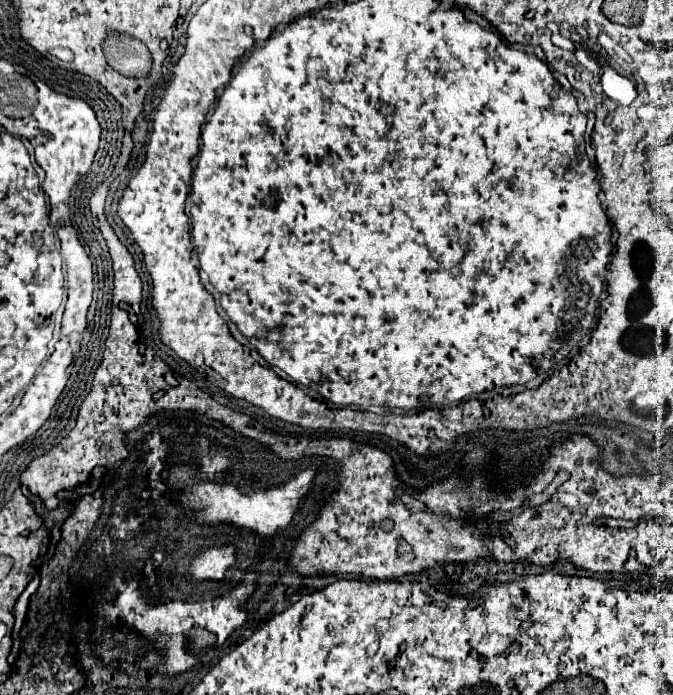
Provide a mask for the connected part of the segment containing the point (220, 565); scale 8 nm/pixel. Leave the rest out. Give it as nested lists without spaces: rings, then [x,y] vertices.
[[[231,543],[211,547],[201,557],[193,559],[189,567],[189,575],[193,577],[193,581],[203,581],[203,579],[219,581],[225,577],[227,568],[235,563],[235,554],[236,546]]]

